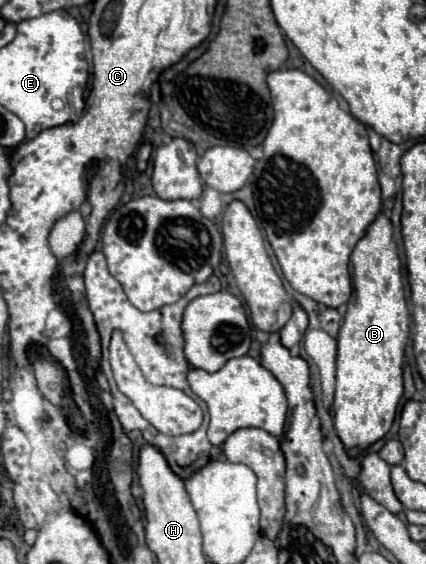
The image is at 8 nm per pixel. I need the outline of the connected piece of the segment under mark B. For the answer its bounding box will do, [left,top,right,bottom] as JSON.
[334,213,410,457]

